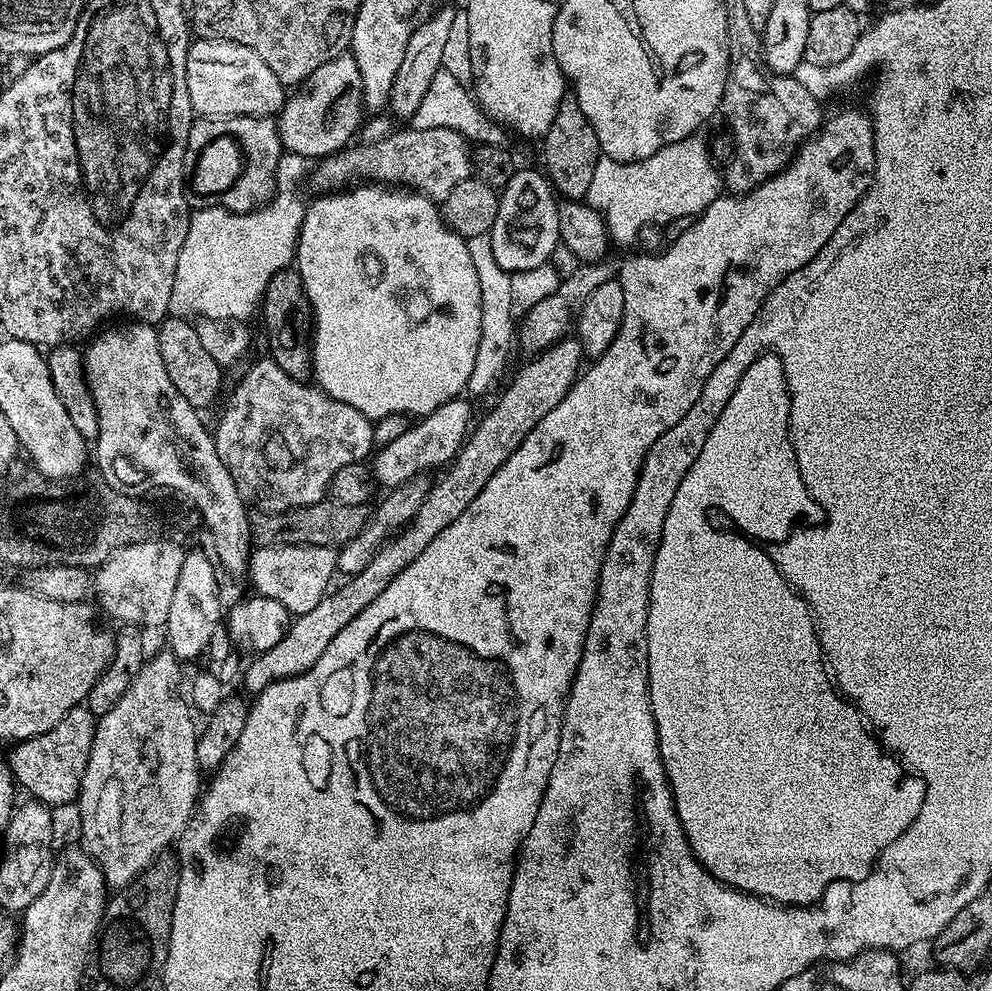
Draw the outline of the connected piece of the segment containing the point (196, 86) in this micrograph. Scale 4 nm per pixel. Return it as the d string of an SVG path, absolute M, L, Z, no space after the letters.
M193 39L188 45L188 57L186 58L186 90L190 94L190 106L193 113L200 118L227 118L230 116L262 116L272 118L279 113L286 99L285 81L280 80L250 50L250 46L242 46L238 42L226 42L225 40L201 40Z

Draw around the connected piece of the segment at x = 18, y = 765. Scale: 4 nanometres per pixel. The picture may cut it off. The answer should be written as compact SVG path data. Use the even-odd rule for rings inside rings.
M86 706L71 708L46 734L38 734L29 740L19 741L7 753L8 769L12 771L13 781L28 791L31 799L41 804L57 806L68 804L77 799L82 786L82 778L86 774L86 766L90 762L90 750L94 746L97 717Z

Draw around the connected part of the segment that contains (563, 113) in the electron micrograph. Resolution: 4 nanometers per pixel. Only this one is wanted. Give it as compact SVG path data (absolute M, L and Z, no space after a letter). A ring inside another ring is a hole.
M565 95L564 101L558 106L558 114L554 114L550 130L542 137L542 144L544 168L552 179L551 187L556 187L564 195L565 201L583 201L590 190L590 178L594 178L594 166L598 166L602 153L594 126L590 126L590 118L582 114L582 106L578 106L575 96Z

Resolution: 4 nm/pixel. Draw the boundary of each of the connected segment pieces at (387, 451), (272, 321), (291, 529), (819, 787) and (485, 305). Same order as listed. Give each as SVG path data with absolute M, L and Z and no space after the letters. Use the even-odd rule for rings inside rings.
M457 398L446 402L428 416L417 419L405 432L398 434L394 442L383 445L375 453L370 464L375 483L381 489L384 487L384 490L391 490L402 486L408 480L423 477L424 471L434 467L435 464L440 464L439 466L451 464L452 459L460 453L460 448L467 440L474 424L471 403L473 401L468 398Z
M295 267L278 270L278 274L270 278L262 297L262 316L263 312L268 344L272 347L270 359L282 366L282 370L290 374L290 378L307 381L313 375L310 333L313 331L314 321L304 283Z
M331 498L319 500L295 512L261 512L253 511L249 515L250 530L253 541L261 548L279 548L282 544L309 544L310 546L326 546L336 548L350 542L350 538L358 538L368 525L370 508L368 504L346 506L337 504Z
M771 350L757 355L756 359L749 363L748 369L738 377L738 383L729 394L722 414L714 422L714 430L710 430L706 438L706 446L702 446L698 454L698 462L690 466L682 486L678 486L674 502L670 502L670 514L666 514L662 542L654 558L648 595L648 697L658 730L660 760L664 763L664 772L668 776L668 785L672 787L672 797L676 803L676 813L692 853L700 858L703 867L715 880L735 888L736 896L760 901L760 904L779 909L780 912L820 912L820 919L823 920L830 913L830 905L824 901L824 884L835 878L864 876L870 862L880 857L885 849L916 821L916 815L920 813L920 807L925 800L925 784L919 775L904 776L905 769L898 763L897 757L885 751L879 739L862 734L864 730L853 712L852 705L838 691L826 667L824 653L820 651L820 637L816 635L816 626L808 622L812 612L804 597L799 592L787 592L783 583L779 583L782 575L773 571L773 561L764 554L761 547L746 538L731 538L725 537L724 533L716 533L706 518L706 510L712 510L710 506L714 498L736 498L738 494L730 494L730 488L732 492L740 492L740 482L746 480L752 486L762 486L762 482L766 480L782 486L784 480L786 496L790 494L790 486L798 486L798 496L802 496L804 500L808 492L802 492L804 486L800 486L802 474L798 470L792 434L788 431L791 405L780 357ZM748 684L760 684L760 688L768 688L768 692L772 692L772 688L780 688L780 696L784 696L784 704L788 704L788 708L792 708L792 704L812 704L812 708L816 708L816 720L804 720L804 728L800 728L800 744L804 744L804 748L780 748L780 728L748 728ZM828 840L832 840L832 844L840 844L840 852L828 852Z
M475 235L468 240L468 249L477 271L479 289L482 290L482 334L479 336L477 357L465 391L477 398L488 393L499 382L506 368L512 344L514 348L516 313L511 301L511 273L502 270L495 261L491 235Z

